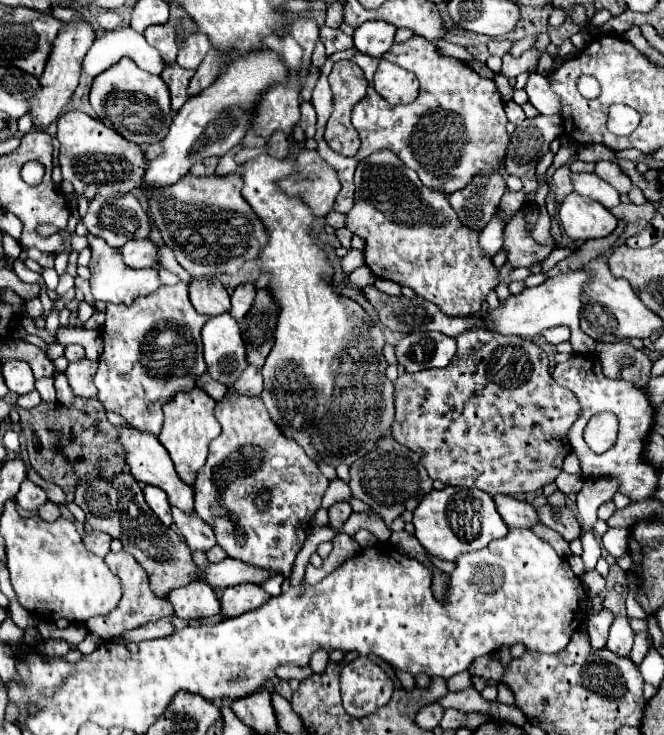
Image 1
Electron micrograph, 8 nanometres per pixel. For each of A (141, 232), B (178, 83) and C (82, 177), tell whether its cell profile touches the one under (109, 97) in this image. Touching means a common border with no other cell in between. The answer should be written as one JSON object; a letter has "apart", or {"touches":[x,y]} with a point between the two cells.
{"A":"apart","B":{"touches":[163,81]},"C":{"touches":[119,134]}}

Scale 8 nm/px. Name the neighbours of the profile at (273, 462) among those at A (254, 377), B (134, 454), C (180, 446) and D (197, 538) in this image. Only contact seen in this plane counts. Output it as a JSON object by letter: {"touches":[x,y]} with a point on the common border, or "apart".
{"A":{"touches":[244,394]},"B":{"touches":[194,498]},"C":{"touches":[210,442]},"D":{"touches":[208,524]}}

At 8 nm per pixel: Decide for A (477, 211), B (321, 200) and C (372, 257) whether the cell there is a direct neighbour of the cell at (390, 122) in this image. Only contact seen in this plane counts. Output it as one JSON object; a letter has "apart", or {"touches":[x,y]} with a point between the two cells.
{"A":{"touches":[471,180]},"B":{"touches":[336,175]},"C":{"touches":[403,163]}}

